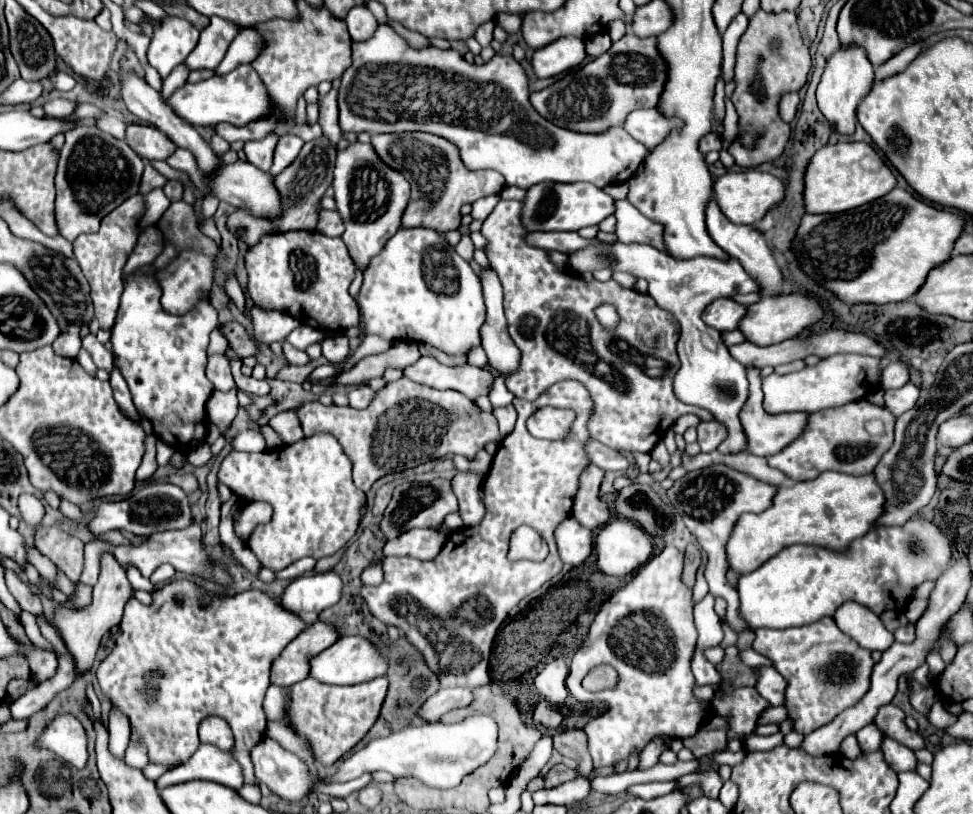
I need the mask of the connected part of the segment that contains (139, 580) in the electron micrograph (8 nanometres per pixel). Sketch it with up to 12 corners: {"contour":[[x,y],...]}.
{"contour":[[136,568],[128,570],[128,580],[136,590],[154,592],[154,584]]}

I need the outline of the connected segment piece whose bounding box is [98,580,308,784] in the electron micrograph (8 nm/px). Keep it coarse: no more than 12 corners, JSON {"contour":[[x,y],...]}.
{"contour":[[262,590],[132,598],[98,666],[150,762],[220,716],[246,784],[270,666],[308,624]]}

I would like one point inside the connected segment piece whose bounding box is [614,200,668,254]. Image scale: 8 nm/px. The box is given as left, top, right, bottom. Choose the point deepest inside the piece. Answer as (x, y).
(632, 227)

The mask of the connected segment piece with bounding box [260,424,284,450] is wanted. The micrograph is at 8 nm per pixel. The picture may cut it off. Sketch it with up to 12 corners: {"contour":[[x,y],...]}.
{"contour":[[268,424],[260,428],[266,450],[284,446],[278,432],[274,432]]}

